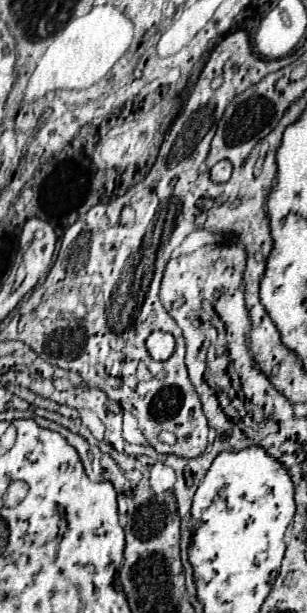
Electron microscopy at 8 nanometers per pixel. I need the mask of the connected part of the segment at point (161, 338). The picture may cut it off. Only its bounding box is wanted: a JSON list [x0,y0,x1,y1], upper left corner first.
[146,331,174,361]

